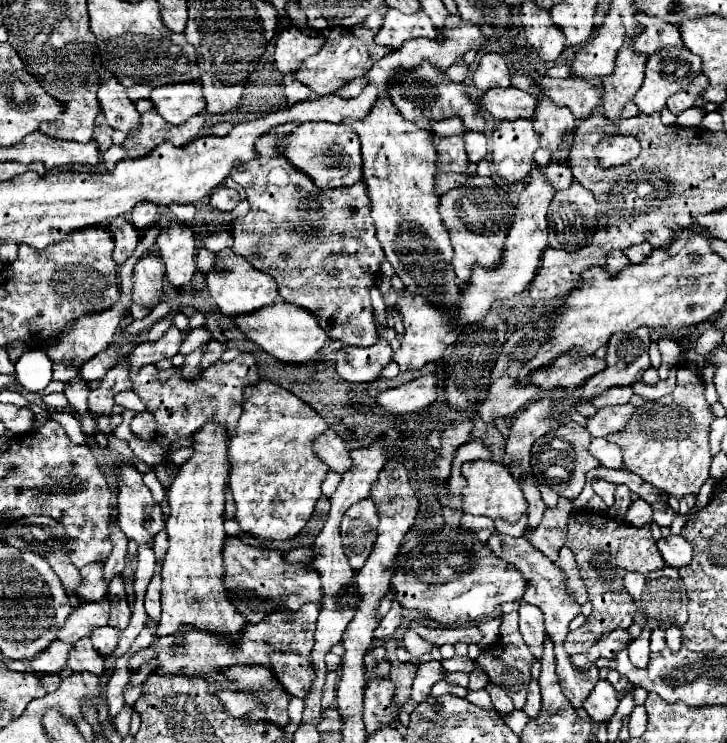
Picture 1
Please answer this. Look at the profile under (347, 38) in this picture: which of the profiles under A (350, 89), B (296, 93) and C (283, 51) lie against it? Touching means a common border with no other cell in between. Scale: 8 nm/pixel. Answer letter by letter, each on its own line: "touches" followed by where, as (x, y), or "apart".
A: touches (348, 80)
B: touches (305, 85)
C: touches (313, 54)

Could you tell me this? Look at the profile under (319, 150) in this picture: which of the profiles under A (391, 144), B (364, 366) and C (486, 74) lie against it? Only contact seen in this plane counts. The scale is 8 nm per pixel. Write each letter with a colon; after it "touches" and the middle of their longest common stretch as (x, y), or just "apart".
A: touches (360, 147)
B: apart
C: apart

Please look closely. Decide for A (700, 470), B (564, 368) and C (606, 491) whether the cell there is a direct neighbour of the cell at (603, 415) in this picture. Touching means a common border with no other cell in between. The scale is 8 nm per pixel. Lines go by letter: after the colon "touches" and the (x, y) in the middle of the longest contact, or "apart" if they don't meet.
A: touches (624, 426)
B: apart
C: apart

